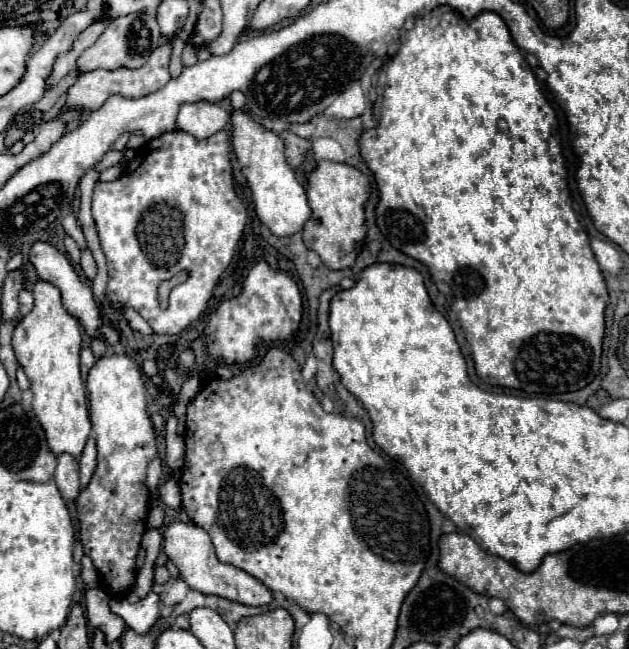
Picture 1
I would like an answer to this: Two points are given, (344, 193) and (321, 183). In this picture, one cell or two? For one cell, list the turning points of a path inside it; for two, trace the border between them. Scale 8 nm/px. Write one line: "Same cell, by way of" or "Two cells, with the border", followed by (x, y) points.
Same cell, by way of (328, 188)

